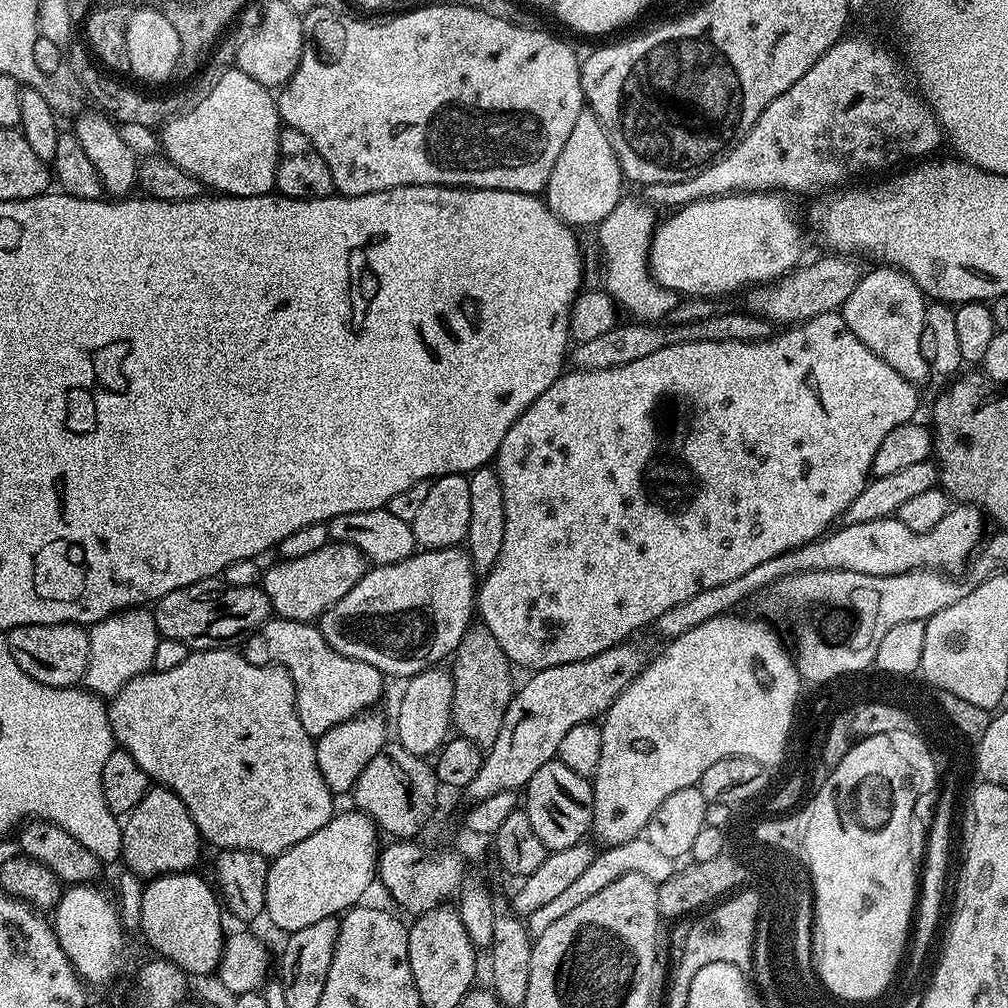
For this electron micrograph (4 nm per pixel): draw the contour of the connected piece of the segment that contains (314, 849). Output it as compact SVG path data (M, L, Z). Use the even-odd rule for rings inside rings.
M359 810L351 811L337 811L332 820L326 822L326 826L322 826L322 830L314 830L310 838L302 838L302 842L290 846L269 863L264 912L272 919L274 927L281 928L281 933L303 930L305 926L311 926L313 922L322 922L322 918L339 917L349 908L357 907L363 901L360 899L367 894L372 880L374 884L377 879L378 829L366 813Z

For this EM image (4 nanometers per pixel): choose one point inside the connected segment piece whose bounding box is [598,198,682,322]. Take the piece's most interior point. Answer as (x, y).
(626, 233)

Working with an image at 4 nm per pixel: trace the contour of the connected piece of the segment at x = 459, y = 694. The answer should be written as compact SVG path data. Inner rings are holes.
M474 624L469 627L456 648L450 671L453 678L451 725L459 735L486 750L498 738L502 719L516 689L515 683L512 684L514 670L511 661L489 628L483 624Z

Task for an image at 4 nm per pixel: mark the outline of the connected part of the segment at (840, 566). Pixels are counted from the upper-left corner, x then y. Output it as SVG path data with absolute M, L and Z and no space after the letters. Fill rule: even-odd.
M960 502L952 506L946 516L926 533L915 533L897 518L840 526L818 540L811 540L809 544L753 566L747 574L742 574L742 578L722 582L722 586L712 586L710 590L694 594L694 598L686 598L686 602L678 602L678 606L670 606L670 610L666 610L666 614L656 620L654 631L664 636L665 641L673 640L686 634L686 630L694 630L694 626L702 626L702 622L710 622L710 618L729 615L743 600L750 596L757 597L774 582L802 572L854 570L858 574L897 576L903 572L914 572L917 568L931 568L952 574L957 571L955 568L959 564L967 565L970 557L979 549L986 536L984 524L984 512L973 504Z

